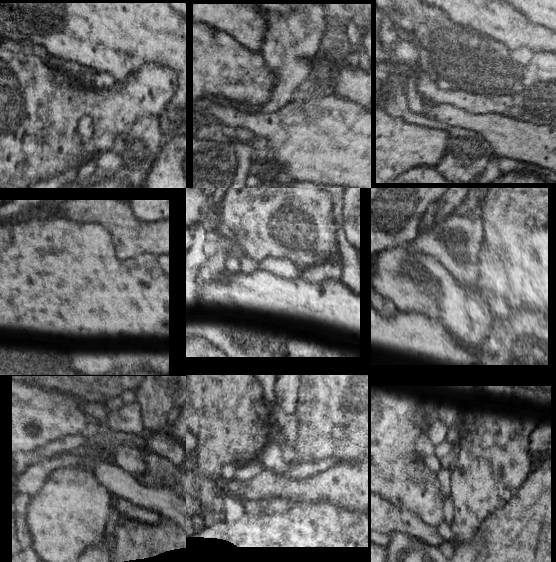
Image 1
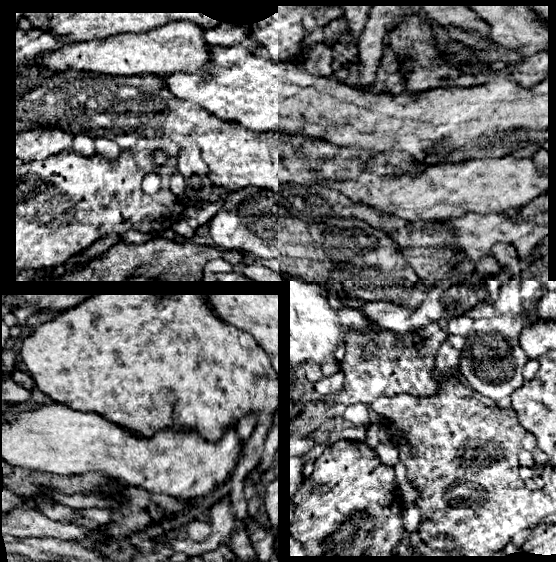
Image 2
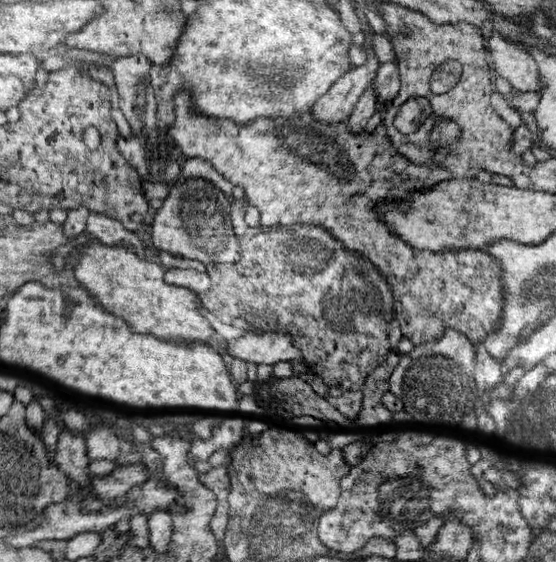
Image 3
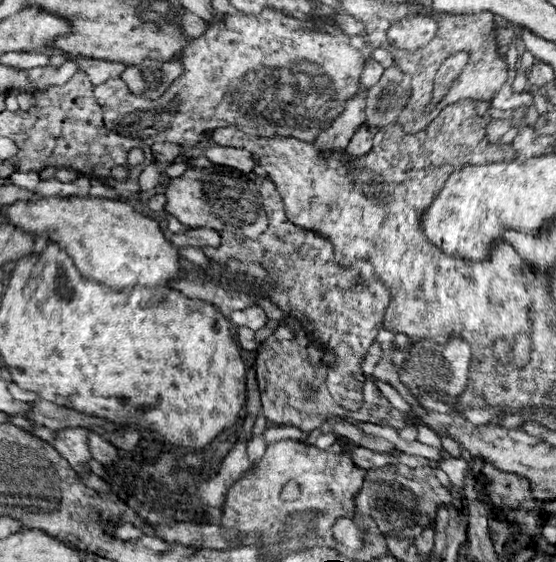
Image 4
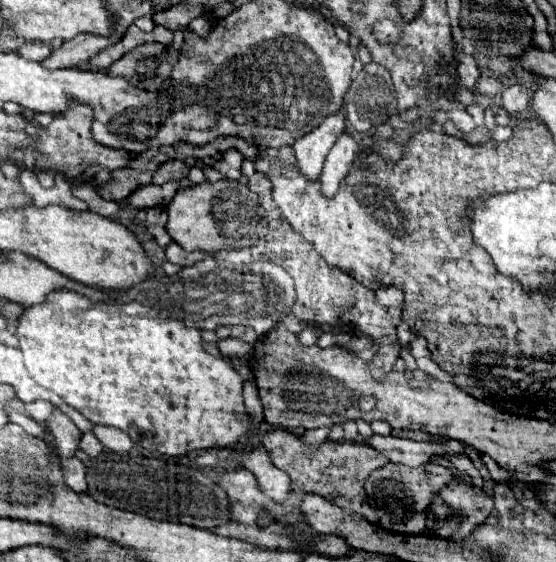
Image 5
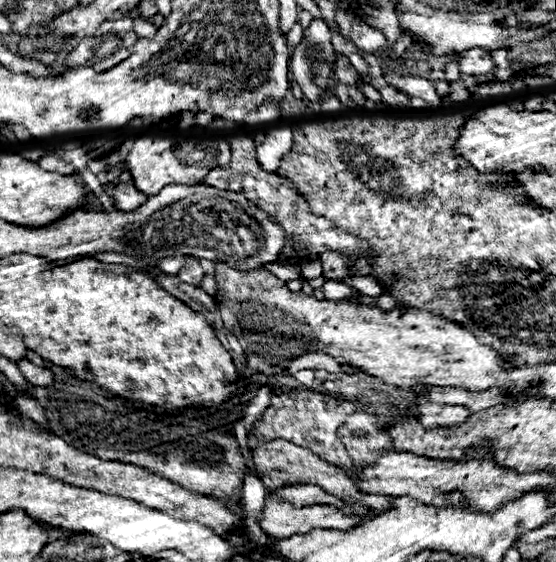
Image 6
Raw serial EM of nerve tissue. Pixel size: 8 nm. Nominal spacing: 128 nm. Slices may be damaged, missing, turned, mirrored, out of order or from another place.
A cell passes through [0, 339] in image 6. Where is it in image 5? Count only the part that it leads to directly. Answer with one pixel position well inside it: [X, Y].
[67, 437]

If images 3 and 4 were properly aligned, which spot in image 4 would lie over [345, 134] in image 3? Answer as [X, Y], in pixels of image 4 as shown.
[358, 142]

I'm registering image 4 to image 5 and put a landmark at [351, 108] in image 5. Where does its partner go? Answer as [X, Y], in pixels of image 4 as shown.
[366, 116]

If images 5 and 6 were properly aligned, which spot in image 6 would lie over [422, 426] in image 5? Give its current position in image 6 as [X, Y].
[392, 368]

